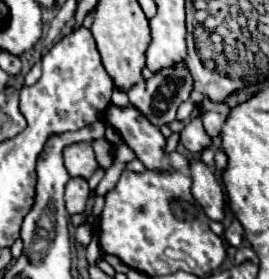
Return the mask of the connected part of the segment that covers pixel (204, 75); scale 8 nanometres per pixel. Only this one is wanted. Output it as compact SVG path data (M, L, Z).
M186 34L187 61L194 77L195 87L212 100L212 102L224 102L230 94L242 88L242 82L232 82L230 78L222 78L217 72L204 68L195 47L194 36Z

